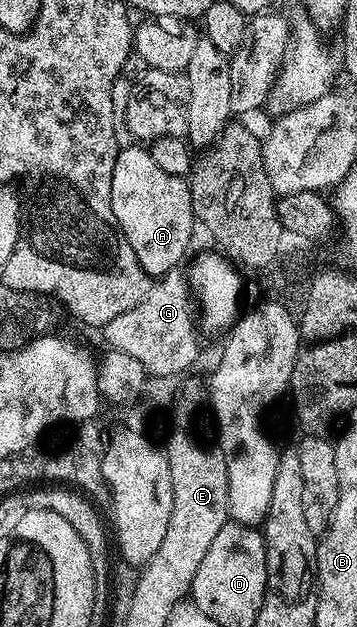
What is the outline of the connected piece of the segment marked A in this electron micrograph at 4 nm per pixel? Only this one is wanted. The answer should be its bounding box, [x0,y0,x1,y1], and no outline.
[111,147,195,278]

